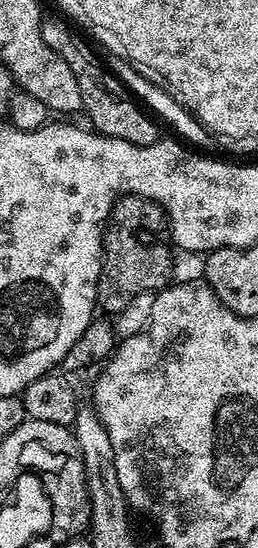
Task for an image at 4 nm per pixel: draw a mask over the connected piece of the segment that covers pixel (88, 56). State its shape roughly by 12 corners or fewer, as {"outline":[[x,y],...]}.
{"outline":[[45,21],[42,40],[78,80],[91,129],[131,146],[161,141],[157,119],[92,55]]}

